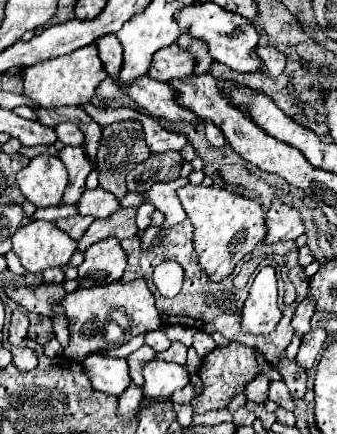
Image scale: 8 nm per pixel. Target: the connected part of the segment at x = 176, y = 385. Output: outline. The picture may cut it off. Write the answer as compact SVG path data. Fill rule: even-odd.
M150 361L142 369L144 397L172 397L174 391L184 389L190 383L190 373L184 365L166 363L166 361Z

